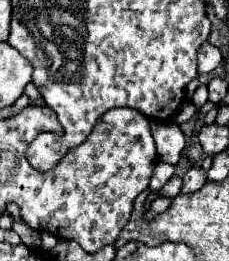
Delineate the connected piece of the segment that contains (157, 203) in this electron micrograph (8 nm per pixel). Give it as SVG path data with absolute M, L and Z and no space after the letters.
M167 197L155 199L155 201L151 203L151 209L145 213L145 219L147 219L147 221L153 221L153 217L161 215L161 211L167 211L169 205L171 205L171 199L167 199Z

